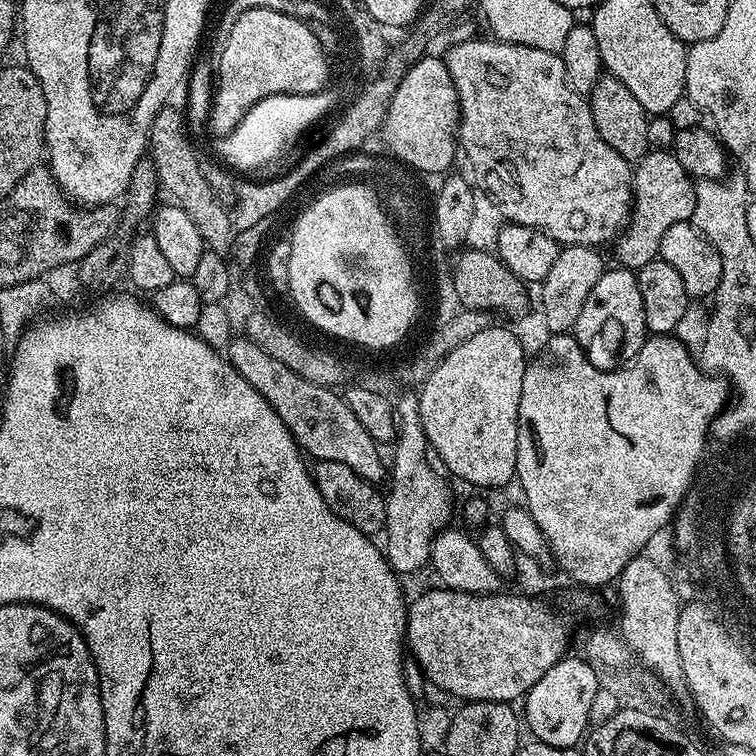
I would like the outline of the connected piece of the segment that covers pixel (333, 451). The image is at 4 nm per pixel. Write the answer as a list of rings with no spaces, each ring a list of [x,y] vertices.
[[[242,334],[230,339],[224,349],[224,356],[238,370],[239,376],[254,386],[266,398],[266,402],[274,407],[274,414],[282,418],[286,430],[290,430],[297,444],[309,457],[313,456],[313,461],[340,462],[375,486],[380,484],[379,480],[383,476],[385,479],[386,460],[380,457],[381,449],[358,422],[339,391],[306,382],[306,378],[294,374],[290,366],[282,366],[282,362],[276,361],[266,350]]]

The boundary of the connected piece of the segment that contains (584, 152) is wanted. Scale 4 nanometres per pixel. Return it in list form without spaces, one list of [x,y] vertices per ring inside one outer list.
[[[487,39],[460,40],[442,56],[460,99],[458,144],[476,175],[475,183],[496,199],[505,221],[534,226],[561,246],[601,246],[615,241],[632,215],[633,165],[598,134],[592,108],[570,86],[560,55]]]

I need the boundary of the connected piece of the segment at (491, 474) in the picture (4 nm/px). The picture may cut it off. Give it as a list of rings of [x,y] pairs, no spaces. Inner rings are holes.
[[[491,326],[482,330],[480,334],[476,334],[472,338],[467,339],[466,342],[463,342],[460,346],[458,346],[456,350],[450,351],[450,354],[446,355],[445,360],[441,364],[437,365],[437,367],[433,369],[432,373],[428,375],[427,379],[423,381],[422,387],[424,387],[424,389],[419,389],[418,395],[420,397],[420,417],[422,418],[422,430],[424,431],[424,433],[426,434],[426,438],[428,439],[429,449],[431,449],[431,451],[434,453],[435,459],[437,461],[439,461],[438,459],[440,459],[441,462],[444,463],[445,466],[448,467],[449,470],[452,471],[458,479],[465,480],[465,482],[468,484],[473,484],[473,486],[476,487],[474,488],[476,490],[482,490],[478,488],[504,488],[507,486],[508,483],[513,483],[513,481],[516,480],[516,463],[518,462],[518,418],[520,417],[520,415],[518,414],[518,402],[522,398],[522,378],[524,377],[525,367],[526,355],[522,346],[519,345],[519,340],[515,336],[513,329],[508,326],[506,326],[506,328],[497,328],[497,326]]]

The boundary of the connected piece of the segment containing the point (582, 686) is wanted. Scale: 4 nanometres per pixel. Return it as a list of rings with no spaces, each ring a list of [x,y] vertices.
[[[565,658],[550,666],[550,670],[546,670],[546,674],[542,674],[542,678],[538,678],[527,696],[523,697],[523,723],[541,744],[555,748],[576,748],[589,731],[590,706],[594,706],[594,694],[598,694],[602,680],[596,677],[592,669],[595,667],[587,659],[579,659]]]

